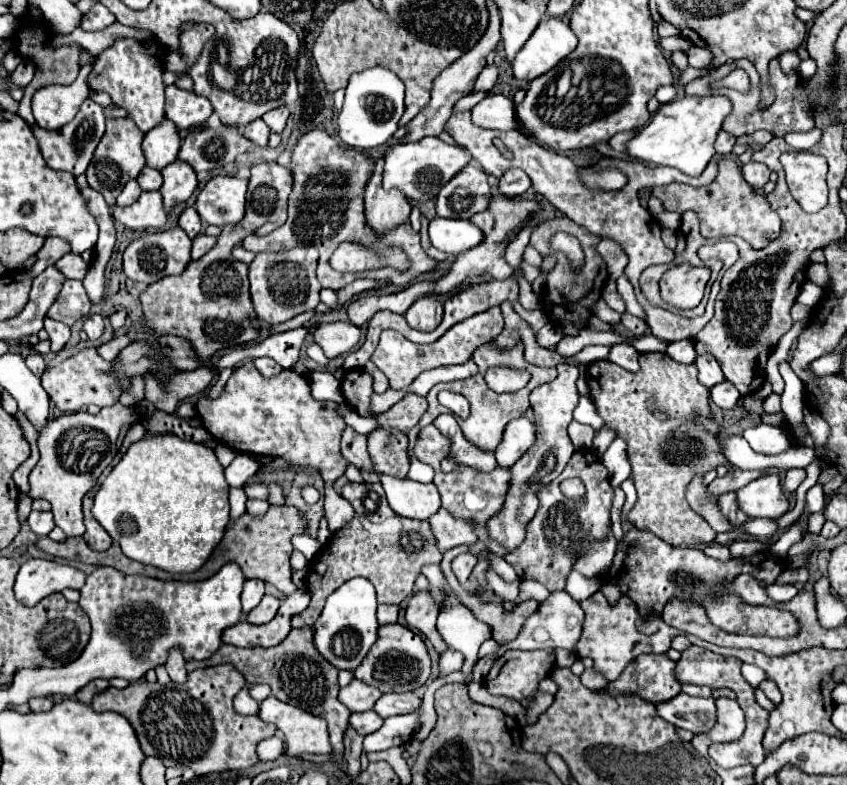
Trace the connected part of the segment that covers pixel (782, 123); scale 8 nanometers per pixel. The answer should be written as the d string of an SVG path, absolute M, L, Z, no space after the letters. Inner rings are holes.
M777 57L769 63L769 79L771 79L771 85L773 85L773 89L777 93L777 99L767 109L759 109L759 83L761 83L761 79L759 79L759 73L755 69L745 69L749 73L749 79L751 79L751 87L749 87L747 93L739 93L739 91L733 91L733 89L707 89L707 85L711 85L713 81L719 81L719 79L727 77L731 71L733 69L717 69L711 75L703 75L699 79L693 79L689 85L685 85L685 93L687 95L705 97L707 93L715 93L715 95L729 97L729 101L733 103L733 113L723 123L723 129L727 133L739 137L739 135L749 135L749 133L753 133L757 129L765 129L765 131L771 131L777 137L783 137L789 131L809 131L809 129L815 127L815 121L811 117L811 111L809 111L809 99L807 99L805 89L801 85L799 73L791 73L791 75L783 73Z

